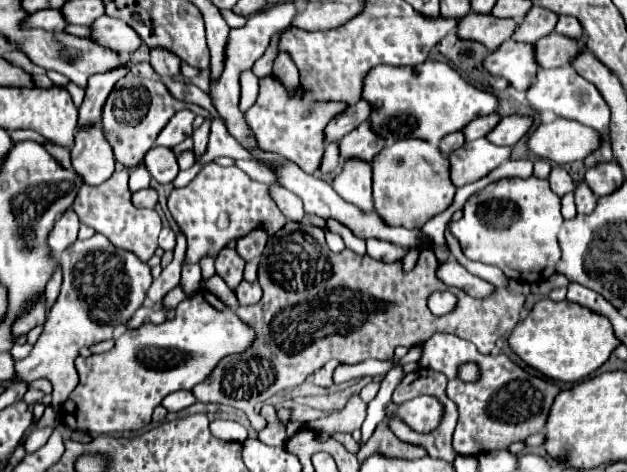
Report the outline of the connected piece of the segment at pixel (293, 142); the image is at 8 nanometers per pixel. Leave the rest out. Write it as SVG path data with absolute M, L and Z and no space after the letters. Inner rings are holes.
M276 75L262 77L258 99L246 111L246 123L256 145L260 145L262 151L284 155L284 159L296 163L304 173L316 173L320 169L322 155L326 149L324 129L348 105L346 103L322 105L316 101L310 101L304 93L306 91L300 85L290 93Z

